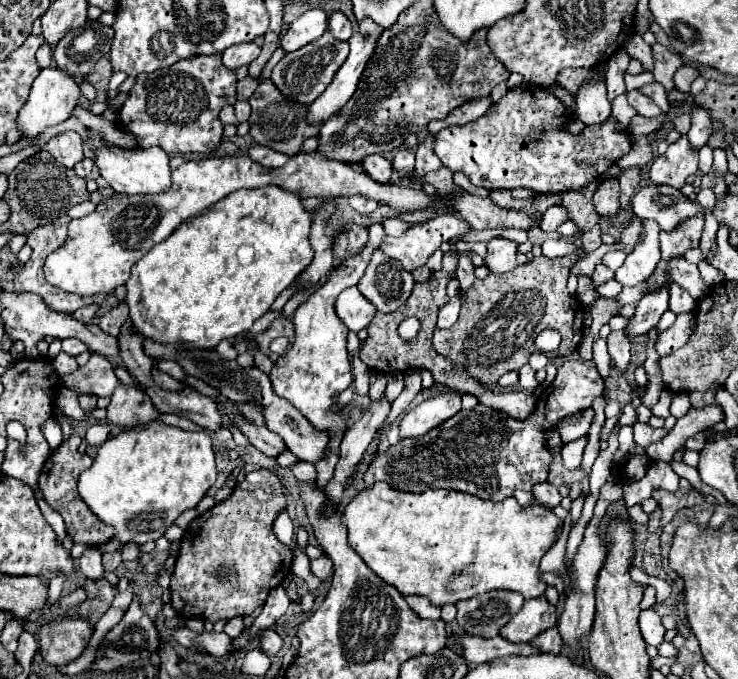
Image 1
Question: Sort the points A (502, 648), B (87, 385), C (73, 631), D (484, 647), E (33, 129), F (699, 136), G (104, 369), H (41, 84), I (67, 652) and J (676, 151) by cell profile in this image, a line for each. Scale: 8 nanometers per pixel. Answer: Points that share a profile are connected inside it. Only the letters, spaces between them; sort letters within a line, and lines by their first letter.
A D
B G
C I
E H
F
J

